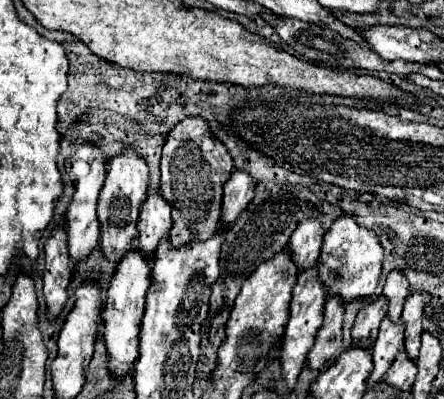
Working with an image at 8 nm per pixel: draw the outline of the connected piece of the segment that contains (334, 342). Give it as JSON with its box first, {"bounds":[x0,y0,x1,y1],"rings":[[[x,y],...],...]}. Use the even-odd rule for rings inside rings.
{"bounds":[307,296,345,370],"rings":[[[331,296],[331,300],[325,306],[325,318],[323,326],[319,328],[315,336],[315,346],[311,348],[307,362],[313,370],[321,368],[331,356],[341,354],[343,350],[343,314],[345,314],[345,302],[339,296]]]}

